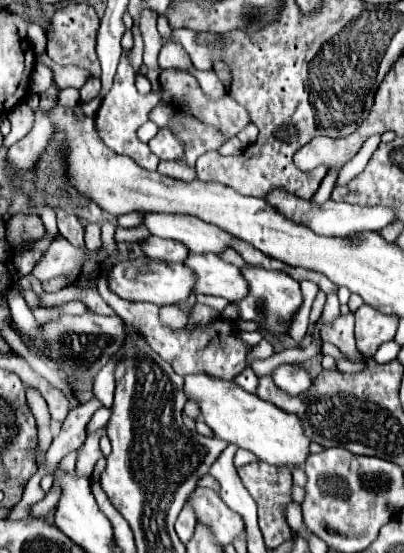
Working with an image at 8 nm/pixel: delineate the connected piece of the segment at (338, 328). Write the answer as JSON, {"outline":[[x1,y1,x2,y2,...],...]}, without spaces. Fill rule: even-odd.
{"outline":[[340,315,334,323,324,325,322,327,322,339,334,343,348,361,352,363,362,363,362,353,358,353,356,349,356,341,354,341,354,315]]}

